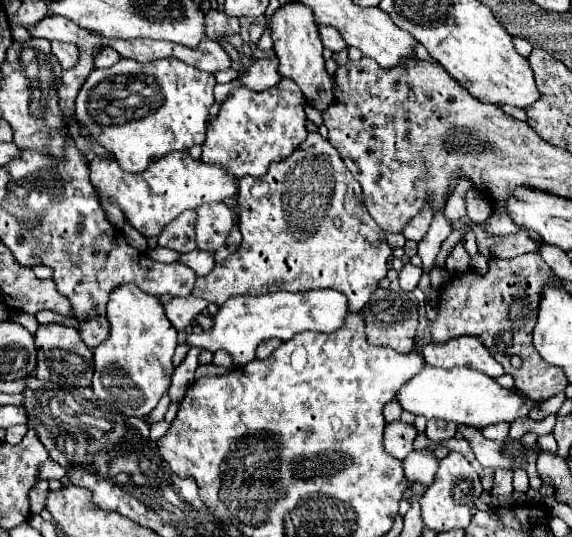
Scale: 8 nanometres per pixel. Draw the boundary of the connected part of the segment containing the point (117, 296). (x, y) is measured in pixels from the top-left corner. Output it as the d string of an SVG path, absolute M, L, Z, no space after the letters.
M134 283L118 285L108 299L108 337L94 349L92 391L128 417L146 417L170 387L172 357L178 345L176 329L164 315L158 297L146 295Z

